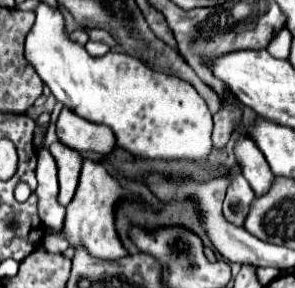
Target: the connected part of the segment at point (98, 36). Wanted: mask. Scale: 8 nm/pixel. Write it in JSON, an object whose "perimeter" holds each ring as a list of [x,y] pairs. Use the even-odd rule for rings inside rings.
{"perimeter":[[[85,28],[85,32],[89,34],[89,40],[95,40],[95,42],[103,42],[103,44],[107,44],[107,46],[115,46],[115,40],[107,34],[107,32],[103,32],[103,30],[99,30],[99,28]]]}

